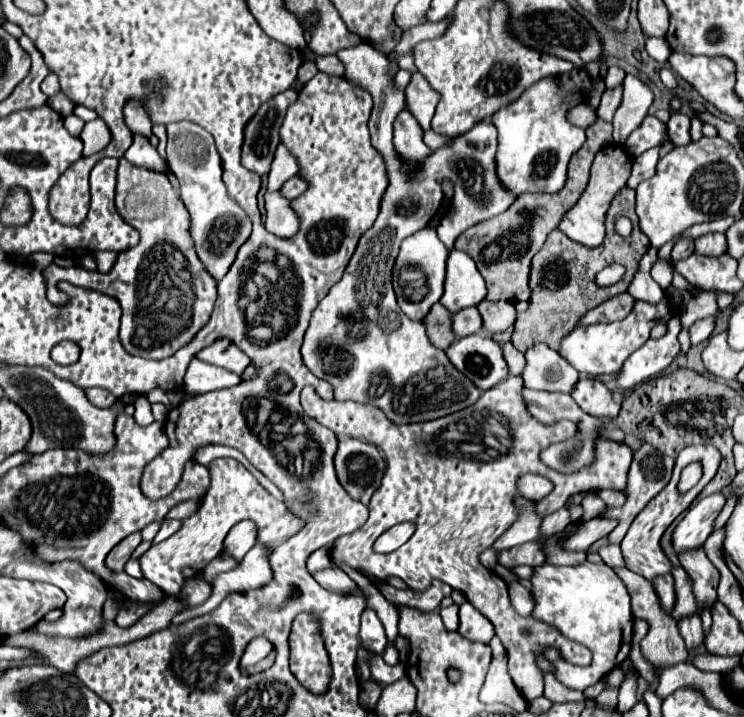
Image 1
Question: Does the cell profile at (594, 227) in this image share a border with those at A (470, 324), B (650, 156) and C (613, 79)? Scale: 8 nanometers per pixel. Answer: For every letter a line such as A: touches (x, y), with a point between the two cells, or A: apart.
A: apart
B: touches (630, 171)
C: apart

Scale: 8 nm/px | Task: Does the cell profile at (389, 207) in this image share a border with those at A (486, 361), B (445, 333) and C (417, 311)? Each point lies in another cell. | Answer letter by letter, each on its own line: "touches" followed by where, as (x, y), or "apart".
A: touches (462, 372)
B: touches (430, 339)
C: touches (392, 283)

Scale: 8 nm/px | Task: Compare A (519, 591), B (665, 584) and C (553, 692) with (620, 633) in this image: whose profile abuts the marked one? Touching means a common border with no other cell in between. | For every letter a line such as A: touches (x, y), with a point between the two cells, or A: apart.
A: touches (534, 602)
B: apart
C: touches (565, 684)

